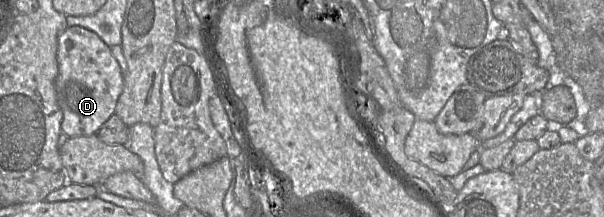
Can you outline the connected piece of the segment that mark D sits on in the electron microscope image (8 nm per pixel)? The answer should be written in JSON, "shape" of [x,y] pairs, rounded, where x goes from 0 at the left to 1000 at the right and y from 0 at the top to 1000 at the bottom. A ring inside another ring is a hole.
{"shape":[[[118,120],[96,171],[94,470],[104,516],[101,599],[111,631],[157,622],[190,525],[205,401],[205,336],[184,221],[154,143]]]}

